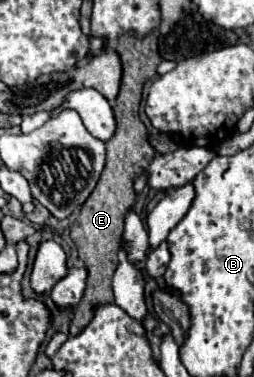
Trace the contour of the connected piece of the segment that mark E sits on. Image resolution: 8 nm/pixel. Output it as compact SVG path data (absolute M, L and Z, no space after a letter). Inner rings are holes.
M158 33L154 39L118 39L116 53L122 61L122 83L116 103L112 105L116 117L116 133L106 143L106 167L96 185L96 191L88 197L88 203L80 209L76 221L70 227L70 237L78 247L78 255L88 269L88 287L84 291L82 301L74 309L74 317L70 321L70 335L78 335L92 319L92 311L98 305L112 303L112 275L116 271L116 253L120 247L120 239L124 233L124 213L132 207L136 193L134 181L144 173L144 169L154 159L154 147L148 141L146 125L140 119L140 101L144 83L156 77L156 67L160 63L158 53Z

